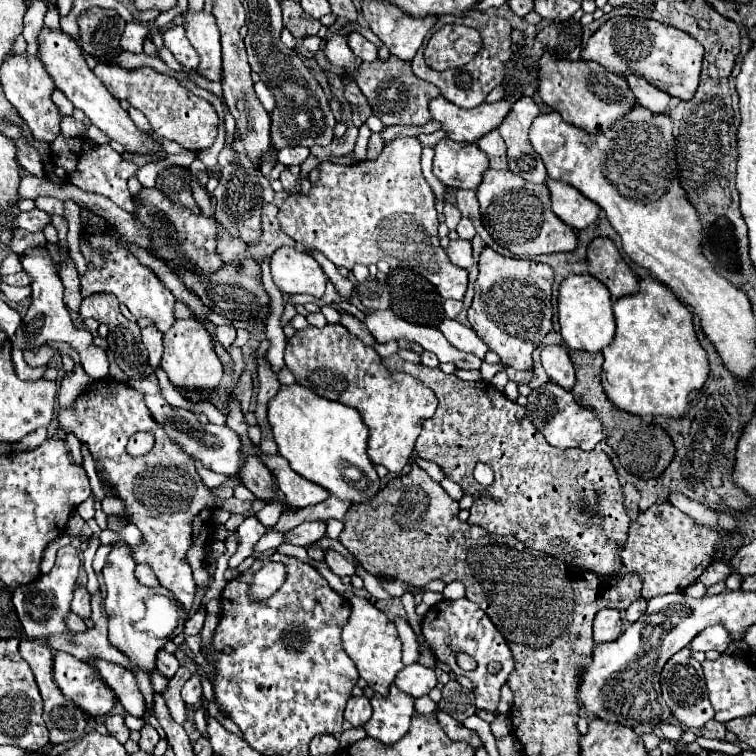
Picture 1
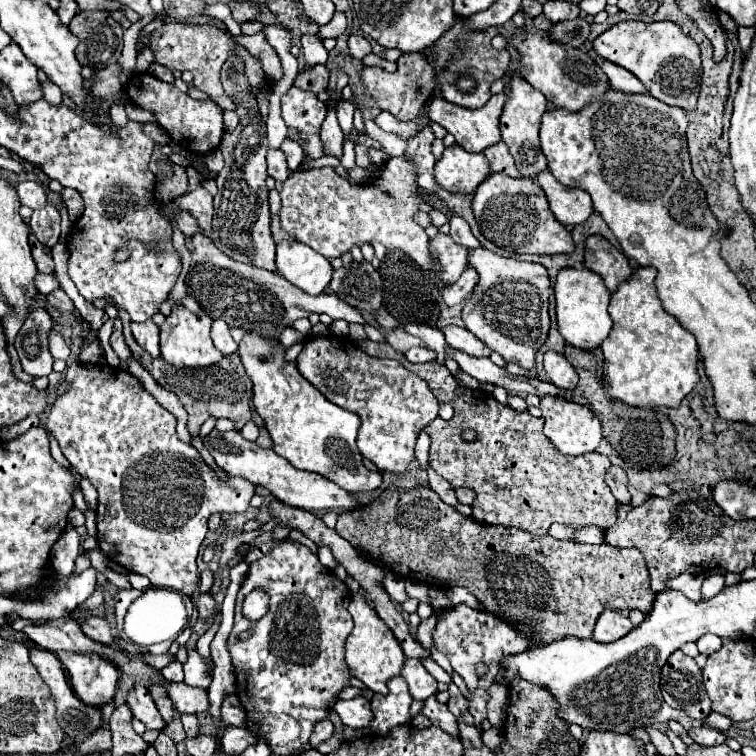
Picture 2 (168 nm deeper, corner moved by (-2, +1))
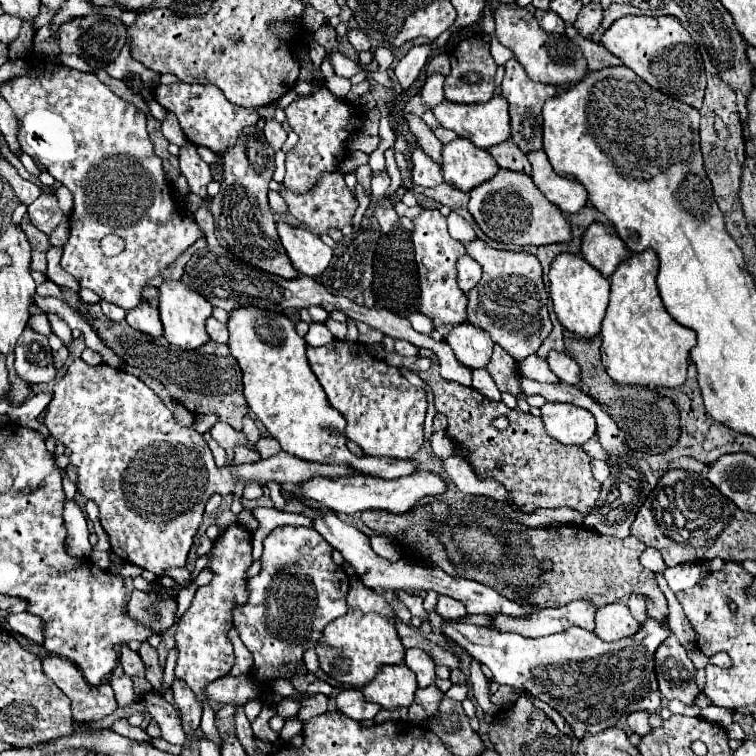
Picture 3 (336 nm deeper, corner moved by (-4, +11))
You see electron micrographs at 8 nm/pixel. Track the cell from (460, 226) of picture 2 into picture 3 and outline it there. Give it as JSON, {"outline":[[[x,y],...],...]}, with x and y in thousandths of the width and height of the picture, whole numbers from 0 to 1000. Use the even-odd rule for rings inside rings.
{"outline":[[[597,280],[591,286],[591,296],[594,296],[594,310],[602,317],[607,317],[607,320],[623,320],[623,317],[628,317],[628,304],[604,280]]]}

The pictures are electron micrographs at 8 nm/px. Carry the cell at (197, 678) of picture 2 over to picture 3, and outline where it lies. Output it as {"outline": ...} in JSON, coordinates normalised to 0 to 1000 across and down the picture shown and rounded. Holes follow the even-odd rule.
{"outline":[[[308,693],[298,701],[295,709],[290,709],[282,720],[282,741],[276,746],[276,751],[284,757],[282,770],[276,775],[263,775],[255,791],[253,804],[239,815],[237,820],[237,831],[231,839],[234,847],[234,857],[237,857],[237,870],[234,870],[234,884],[231,884],[231,894],[242,897],[250,910],[261,918],[261,923],[269,929],[269,952],[266,952],[266,966],[274,976],[279,976],[287,989],[292,989],[295,976],[287,966],[284,958],[284,942],[279,942],[276,929],[271,926],[271,905],[303,892],[311,870],[308,870],[308,854],[300,844],[300,836],[306,831],[306,807],[311,799],[324,799],[329,786],[324,780],[324,754],[332,749],[332,706],[316,696]]]}

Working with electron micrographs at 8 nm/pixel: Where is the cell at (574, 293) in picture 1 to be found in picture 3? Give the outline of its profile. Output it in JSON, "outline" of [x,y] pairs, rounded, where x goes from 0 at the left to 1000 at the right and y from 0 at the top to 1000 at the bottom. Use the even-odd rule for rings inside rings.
{"outline":[[[739,336],[729,347],[726,370],[729,370],[731,407],[739,426],[753,439],[761,439],[769,447],[784,447],[787,442],[792,442],[792,431],[800,421],[806,399],[806,370],[798,368],[798,362],[790,360],[790,354],[774,347],[771,339],[766,336]]]}

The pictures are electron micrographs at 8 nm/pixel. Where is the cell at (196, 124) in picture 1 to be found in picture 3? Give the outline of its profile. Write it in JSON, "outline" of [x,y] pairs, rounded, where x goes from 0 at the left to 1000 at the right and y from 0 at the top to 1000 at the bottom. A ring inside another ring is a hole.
{"outline":[[[237,108],[224,114],[208,111],[202,119],[205,119],[205,132],[234,153],[247,185],[261,193],[271,193],[287,204],[295,204],[298,196],[308,193],[313,185],[313,177],[324,167],[332,167],[343,159],[343,153],[335,146],[303,138],[303,132],[295,127],[295,122],[287,114]]]}

